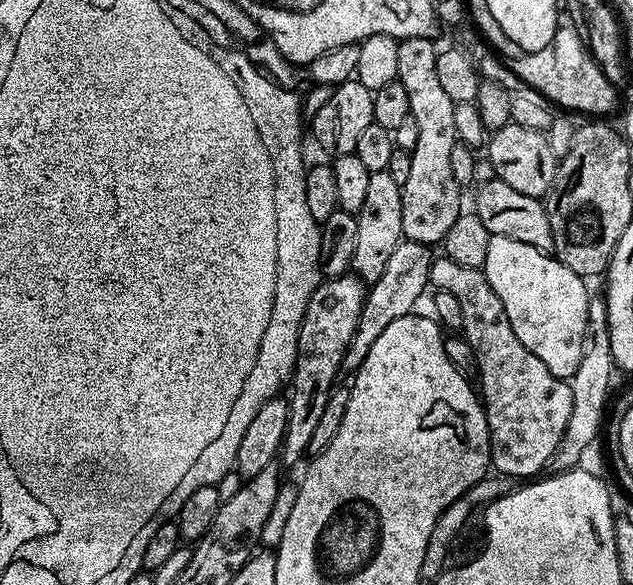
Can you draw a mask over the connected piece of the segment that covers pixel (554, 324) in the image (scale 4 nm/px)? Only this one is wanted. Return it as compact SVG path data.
M492 236L490 246L486 250L486 262L482 269L484 277L490 282L494 294L502 302L506 310L506 318L510 318L510 326L514 334L518 334L518 342L550 370L557 380L571 381L574 370L578 370L578 362L582 362L582 338L588 325L588 302L590 293L585 277L574 274L555 255L538 250L534 246L526 246L526 242L514 242L514 238Z

